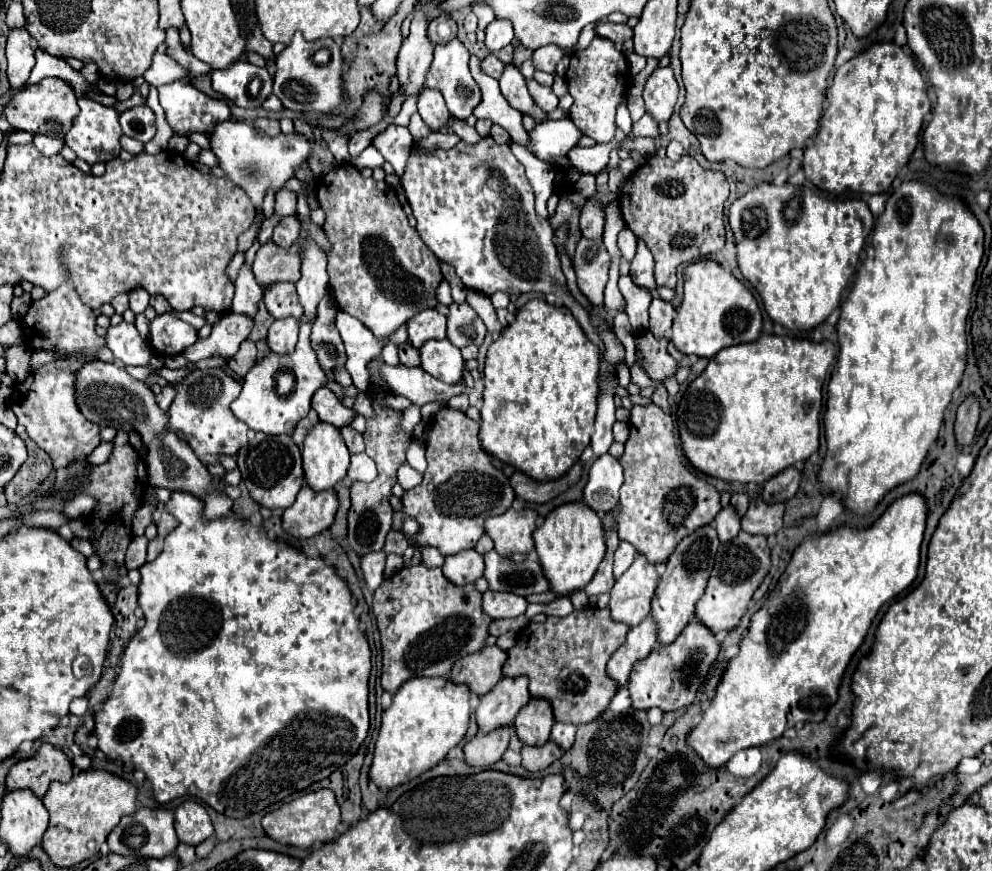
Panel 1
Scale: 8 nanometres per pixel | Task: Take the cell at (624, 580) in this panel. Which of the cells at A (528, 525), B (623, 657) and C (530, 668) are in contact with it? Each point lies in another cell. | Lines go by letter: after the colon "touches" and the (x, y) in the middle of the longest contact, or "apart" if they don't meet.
A: apart
B: touches (640, 622)
C: touches (615, 619)

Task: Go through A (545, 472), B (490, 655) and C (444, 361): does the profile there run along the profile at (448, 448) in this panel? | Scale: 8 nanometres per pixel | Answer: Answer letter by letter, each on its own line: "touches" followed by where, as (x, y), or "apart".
A: touches (481, 443)
B: apart
C: apart

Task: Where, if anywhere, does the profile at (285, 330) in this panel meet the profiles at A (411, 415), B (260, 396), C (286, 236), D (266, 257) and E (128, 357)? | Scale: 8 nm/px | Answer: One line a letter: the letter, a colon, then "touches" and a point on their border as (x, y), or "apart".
A: apart
B: touches (295, 345)
C: apart
D: apart
E: apart

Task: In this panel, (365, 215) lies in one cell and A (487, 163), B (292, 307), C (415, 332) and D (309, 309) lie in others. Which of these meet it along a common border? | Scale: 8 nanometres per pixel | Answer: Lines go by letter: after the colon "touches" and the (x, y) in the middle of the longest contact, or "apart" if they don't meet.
A: touches (427, 245)
B: apart
C: touches (418, 313)
D: touches (326, 273)

